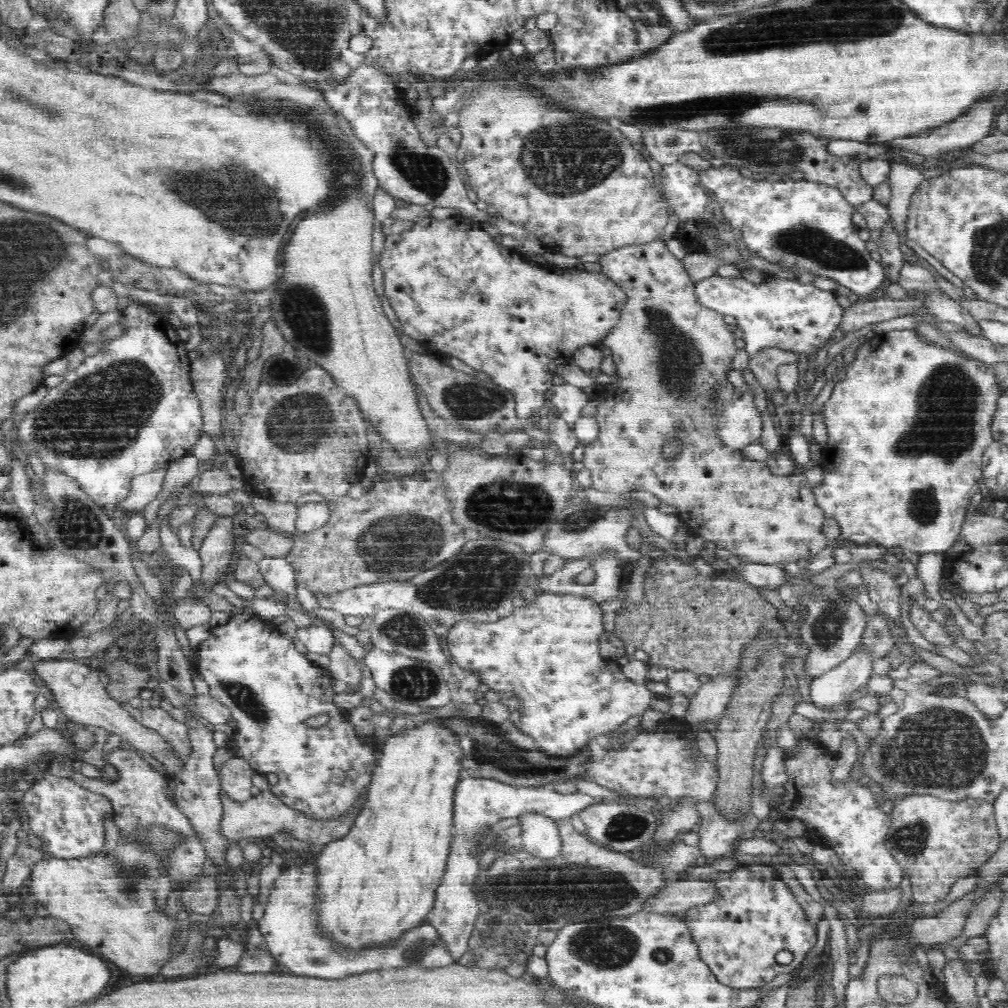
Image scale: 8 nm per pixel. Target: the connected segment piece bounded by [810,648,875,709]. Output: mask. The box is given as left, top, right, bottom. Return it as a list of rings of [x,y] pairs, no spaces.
[[[854,649],[842,664],[813,679],[810,684],[811,702],[821,709],[847,703],[853,693],[870,680],[874,661],[868,651]]]

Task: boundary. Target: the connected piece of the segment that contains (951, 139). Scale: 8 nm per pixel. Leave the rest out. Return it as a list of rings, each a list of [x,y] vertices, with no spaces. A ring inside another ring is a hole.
[[[978,101],[968,112],[955,118],[953,121],[940,125],[928,132],[918,133],[916,135],[897,138],[894,140],[895,146],[906,151],[922,154],[922,156],[936,157],[940,154],[948,153],[951,150],[966,148],[978,142],[984,136],[990,134],[992,124],[995,123],[996,101]]]

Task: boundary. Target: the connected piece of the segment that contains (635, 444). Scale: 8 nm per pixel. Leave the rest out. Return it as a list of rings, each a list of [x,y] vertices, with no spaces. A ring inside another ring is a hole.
[[[655,241],[646,245],[626,246],[622,249],[604,254],[598,260],[600,264],[601,274],[614,280],[622,290],[626,293],[626,308],[623,310],[617,325],[595,346],[608,348],[612,352],[614,364],[616,364],[616,373],[613,378],[607,380],[609,383],[602,390],[606,396],[606,402],[597,406],[595,411],[595,419],[600,427],[598,440],[592,444],[586,444],[584,457],[581,459],[585,468],[591,472],[593,487],[602,492],[615,492],[616,494],[625,494],[630,492],[651,492],[659,498],[664,504],[676,506],[679,510],[678,518],[686,525],[691,534],[698,534],[705,540],[713,542],[718,548],[726,548],[731,551],[732,560],[739,557],[748,563],[764,563],[780,565],[795,562],[800,567],[804,567],[809,558],[816,553],[824,550],[829,545],[826,535],[821,531],[826,520],[824,511],[817,505],[815,496],[813,495],[813,487],[806,480],[803,470],[799,470],[794,475],[776,477],[774,484],[774,476],[770,472],[766,461],[762,461],[762,466],[766,468],[742,468],[742,462],[761,462],[750,460],[742,455],[742,449],[748,444],[752,444],[759,440],[762,434],[762,420],[760,413],[756,410],[754,398],[750,392],[742,392],[740,388],[732,388],[729,384],[727,374],[732,368],[734,356],[736,356],[736,345],[734,345],[734,333],[728,331],[724,316],[711,309],[706,309],[698,303],[695,293],[695,283],[689,278],[687,271],[680,261],[677,260],[668,250],[664,242]],[[710,452],[724,452],[722,456],[726,456],[726,466],[730,466],[730,470],[734,470],[734,456],[738,456],[738,472],[710,472]]]

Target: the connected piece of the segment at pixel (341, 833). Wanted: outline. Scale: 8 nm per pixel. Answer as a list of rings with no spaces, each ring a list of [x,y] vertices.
[[[264,790],[258,796],[252,797],[244,802],[233,801],[224,791],[220,792],[220,803],[222,803],[222,822],[219,831],[222,836],[228,839],[228,842],[239,842],[242,839],[261,837],[270,840],[271,835],[276,832],[289,832],[294,838],[304,840],[308,843],[320,842],[320,844],[328,844],[334,840],[344,838],[352,828],[357,814],[363,809],[363,804],[367,792],[358,796],[358,800],[354,802],[354,806],[350,808],[350,812],[342,814],[340,818],[332,818],[331,820],[314,819],[286,806],[278,796],[272,794],[270,790]]]

